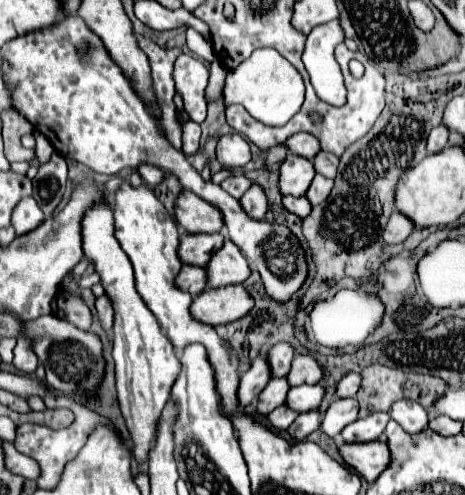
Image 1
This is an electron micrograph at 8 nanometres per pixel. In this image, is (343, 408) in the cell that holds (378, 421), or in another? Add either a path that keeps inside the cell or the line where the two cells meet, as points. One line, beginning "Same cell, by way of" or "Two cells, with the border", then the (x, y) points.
Two cells, with the border (339, 439), (341, 436), (342, 429), (345, 429), (350, 423), (357, 421), (359, 418)

